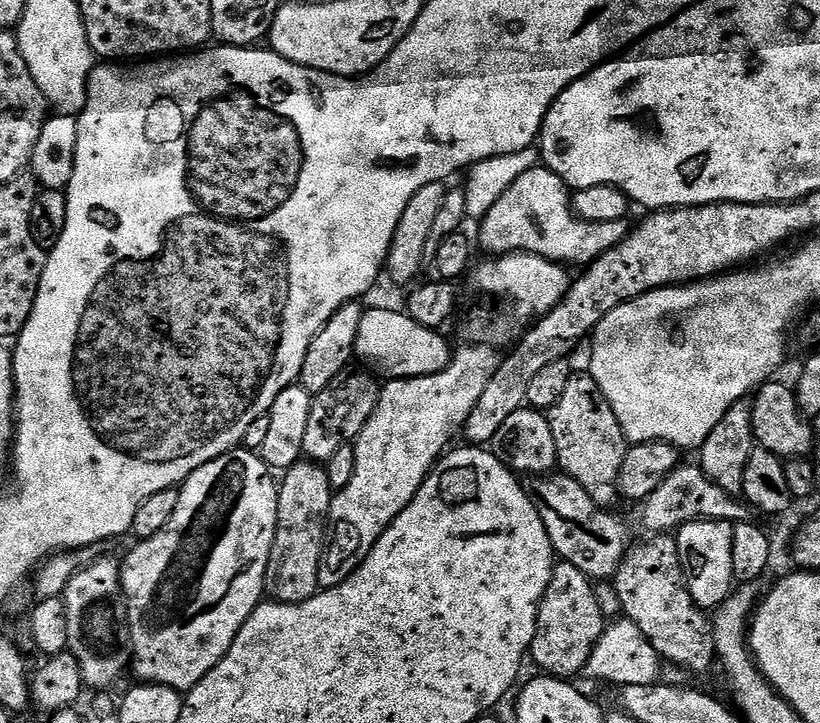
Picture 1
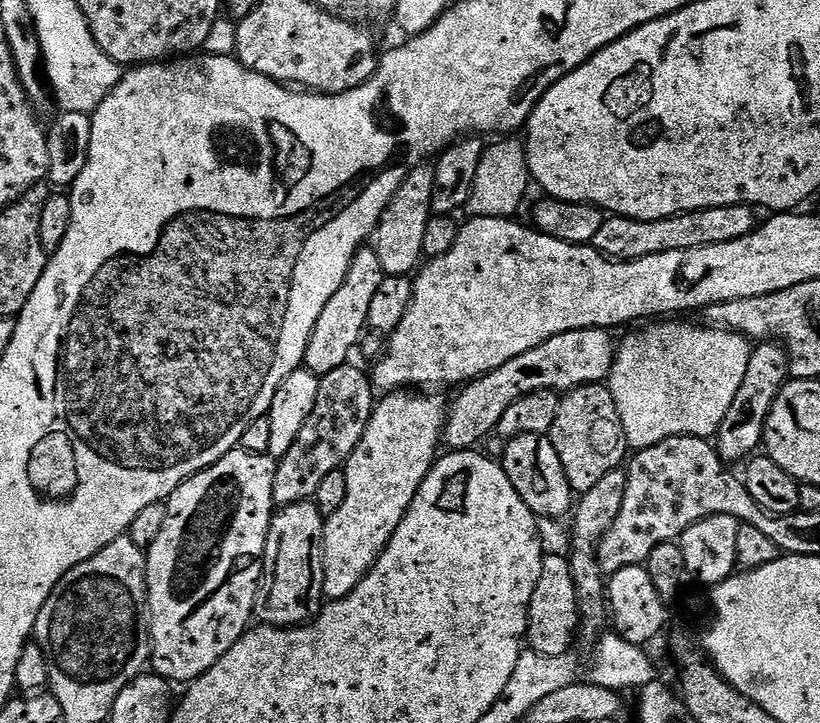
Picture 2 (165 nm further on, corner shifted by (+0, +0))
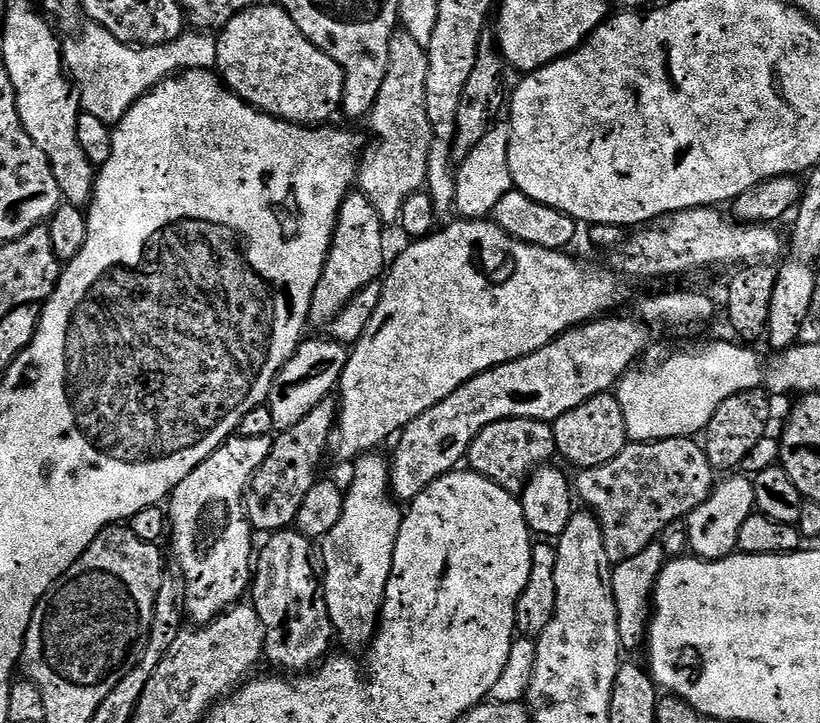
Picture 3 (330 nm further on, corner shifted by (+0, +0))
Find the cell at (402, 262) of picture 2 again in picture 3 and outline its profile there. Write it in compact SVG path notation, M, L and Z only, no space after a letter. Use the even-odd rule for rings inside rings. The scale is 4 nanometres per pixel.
M397 31L390 42L390 62L386 70L386 82L382 82L382 90L378 90L378 98L370 113L372 120L372 145L367 145L358 168L358 188L364 197L371 202L374 210L378 210L380 219L385 225L397 223L402 214L402 206L406 206L415 192L426 185L426 158L430 158L430 118L426 118L426 70L428 69L428 53L425 45L414 42L410 34Z

